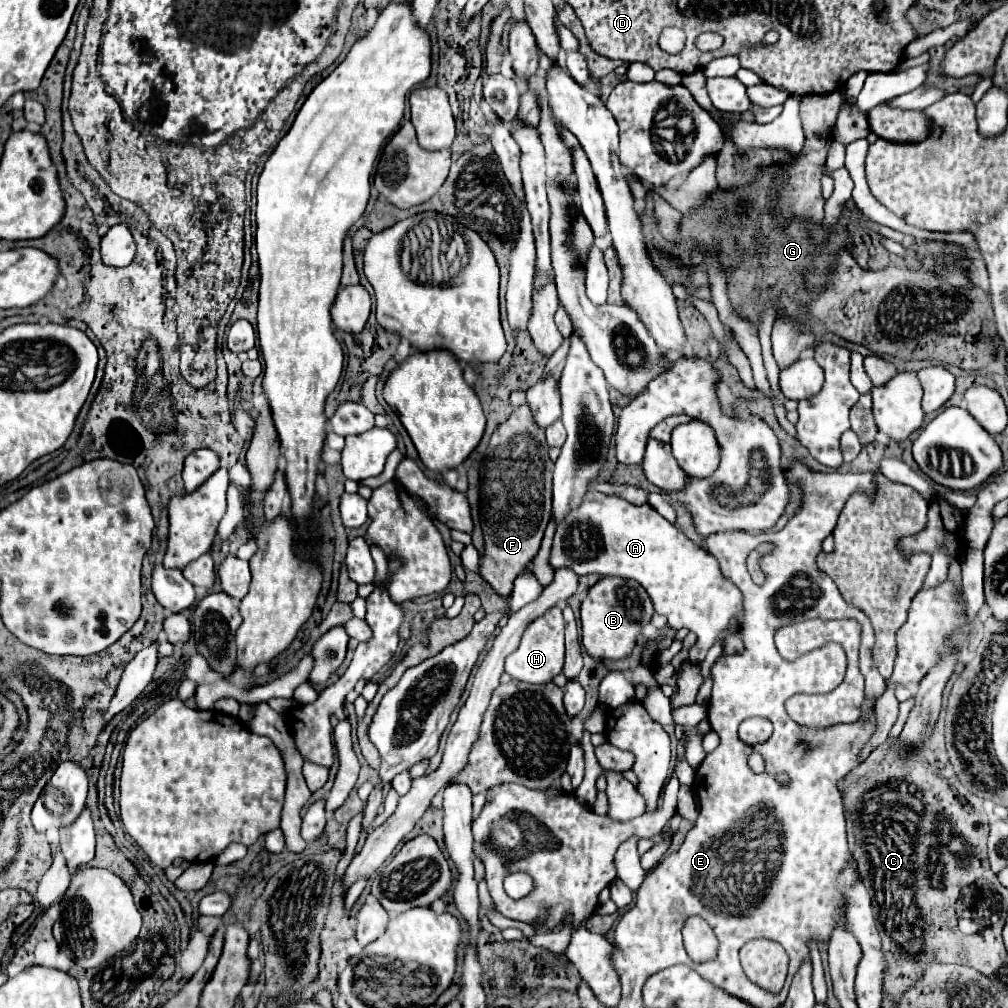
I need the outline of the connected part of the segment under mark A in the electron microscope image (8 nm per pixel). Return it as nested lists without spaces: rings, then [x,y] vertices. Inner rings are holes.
[[[594,490],[588,492],[582,506],[578,508],[578,514],[572,514],[570,518],[566,518],[566,522],[562,522],[562,526],[556,528],[550,564],[554,570],[558,566],[570,566],[580,576],[596,572],[600,576],[632,578],[638,584],[642,584],[654,602],[654,610],[668,618],[668,628],[675,631],[688,628],[690,632],[694,632],[698,636],[698,644],[694,644],[690,648],[692,664],[700,664],[706,658],[706,652],[716,644],[720,634],[730,628],[732,620],[736,620],[738,626],[734,632],[730,632],[722,640],[722,650],[724,650],[724,654],[742,654],[744,652],[744,644],[742,644],[744,598],[742,598],[740,588],[722,574],[720,564],[712,554],[708,554],[704,548],[694,544],[686,534],[682,534],[678,528],[674,528],[650,504],[636,506],[618,496],[608,496],[608,494],[594,492]]]

